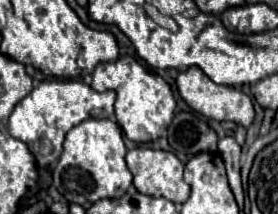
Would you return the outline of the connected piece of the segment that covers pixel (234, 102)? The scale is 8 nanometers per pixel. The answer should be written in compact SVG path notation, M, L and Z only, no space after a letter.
M197 66L181 72L177 76L177 88L179 88L179 94L183 96L183 100L197 112L201 112L203 116L207 118L215 118L215 120L231 120L231 122L237 122L245 128L249 128L255 120L255 108L253 108L253 102L247 94L243 94L241 90L233 88L233 86L217 86L211 78L207 78Z

